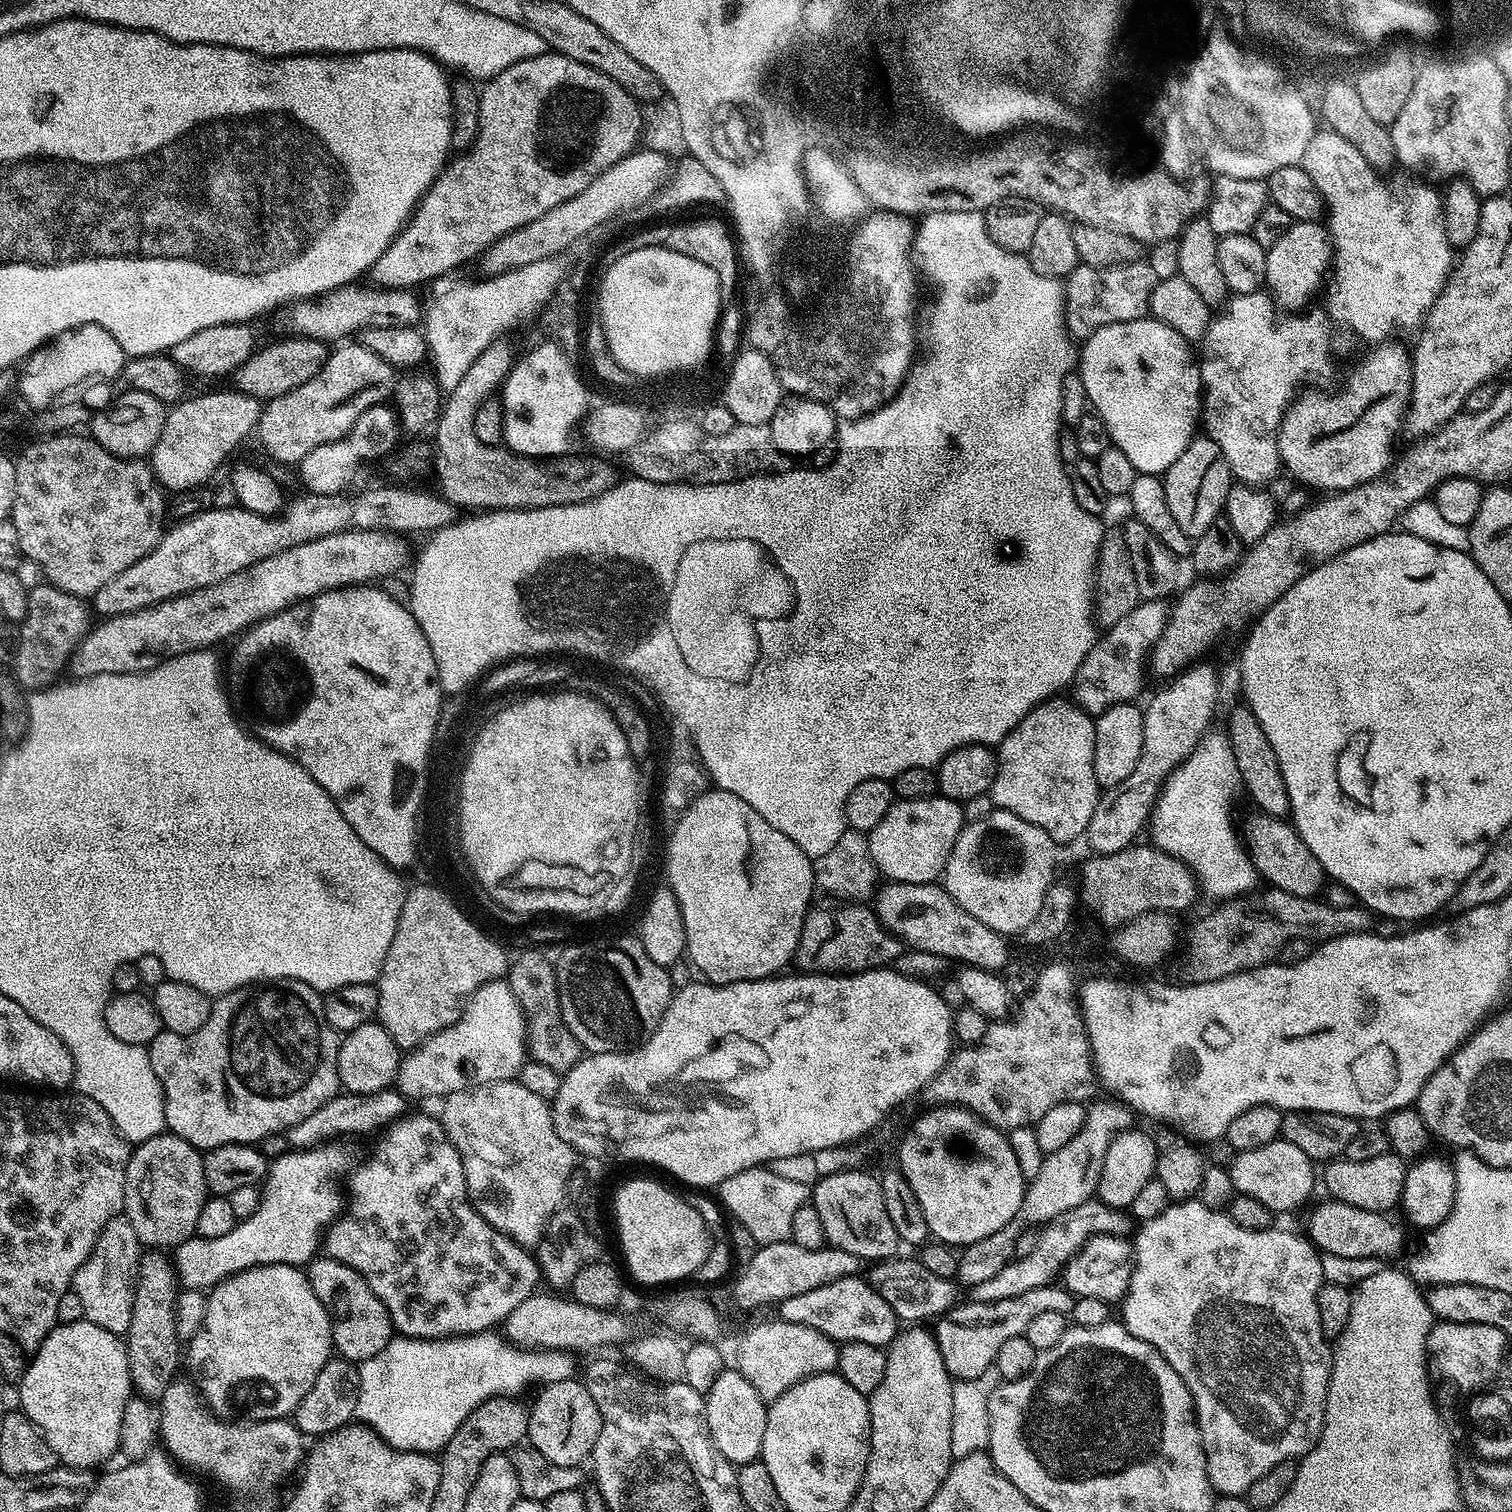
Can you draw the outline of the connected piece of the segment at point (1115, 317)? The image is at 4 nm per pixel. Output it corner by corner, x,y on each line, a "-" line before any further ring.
1144,260
1109,268
1091,268
1088,264
1077,264
1063,285
1064,322
1069,333
1077,341
1083,342
1104,324
1145,319
1149,315
1148,303
1157,279
1151,263

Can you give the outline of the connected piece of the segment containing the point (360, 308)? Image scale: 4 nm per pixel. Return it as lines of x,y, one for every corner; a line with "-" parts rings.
346,284
343,288
297,303
291,311
293,322
300,327
297,328
299,335
325,342
340,342
355,337
363,328
414,328
421,323
422,300
420,304
415,291
406,288
356,287
360,286

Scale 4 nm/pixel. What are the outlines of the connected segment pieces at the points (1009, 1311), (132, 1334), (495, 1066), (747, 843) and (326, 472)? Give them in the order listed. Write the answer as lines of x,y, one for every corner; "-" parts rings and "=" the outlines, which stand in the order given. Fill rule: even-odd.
1053,1283
1044,1284
1040,1288
1026,1290
1026,1294
1018,1294
1015,1298
1002,1298
998,1302
960,1302
939,1317
934,1324
934,1335
949,1376
957,1381
974,1379
987,1368
993,1367
998,1349
1009,1338
1022,1336
1026,1326
1030,1326
1031,1320
1037,1314
1047,1314
1049,1310
1071,1313
1074,1299
1072,1293
1062,1286
1054,1287
=
148,1250
140,1257
140,1266
136,1273
136,1297
134,1298
134,1310
130,1326
126,1333
128,1345
128,1365
130,1366
130,1378
132,1387
145,1400
156,1402
170,1386
170,1382
177,1379
182,1364
182,1341
176,1329
176,1300
179,1299
182,1291
177,1266
173,1257
164,1250
=
507,979
486,982
464,1005
464,1013
449,1028
425,1040
420,1047
409,1051
400,1061
395,1087
405,1096
437,1096
443,1098
458,1090
493,1084
496,1080
516,1080
530,1056
528,1026
524,1008
520,1005
=
713,787
711,790
703,792
685,812
679,813
677,820
680,821
673,826
672,837
668,840
668,880
666,880
666,884
678,898
678,906
682,910
682,922
686,926
686,956
691,967
699,975
701,972
704,975
701,977
709,984
767,980
783,973
787,969
784,967
788,963
790,965
793,963
804,919
807,918
814,904
812,892
814,893
816,873
813,861
798,845
790,842
790,838
786,838
786,834
782,834
782,830
774,830
774,826
770,826
770,822
766,822
766,818
762,818
762,814
758,814
758,810
754,810
754,806
742,802
742,798
738,798
738,794
730,794
721,788
=
387,403
370,406
354,422
354,426
344,435
341,440
326,442
326,446
318,446
306,454
306,458
301,460
298,470
304,474
304,480
308,483
307,488
317,496
334,496
345,491
344,488
352,480
352,475
359,470
360,464
367,460
379,461
388,452
394,451
401,443
400,428
402,420
397,409

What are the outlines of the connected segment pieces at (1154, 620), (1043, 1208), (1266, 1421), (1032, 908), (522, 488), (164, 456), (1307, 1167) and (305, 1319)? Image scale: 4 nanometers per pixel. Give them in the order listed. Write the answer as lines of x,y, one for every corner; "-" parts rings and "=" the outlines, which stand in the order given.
1141,600
1138,606
1134,606
1134,610
1130,610
1130,614
1126,614
1126,618
1122,618
1122,622
1111,625
1105,631
1108,633
1093,643
1086,658
1082,658
1082,666
1078,666
1074,681
1074,688
1076,687
1074,699
1089,716
1093,718
1101,716
1103,712
1110,710
1110,706
1126,704
1137,699
1136,695
1144,688
1144,659
1147,661
1153,655
1153,649
1167,629
1169,617
1170,608
1165,601
=
1097,1099
1089,1103
1084,1113
1082,1130
1078,1130
1078,1134
1074,1134
1066,1146
1045,1155
1042,1170
1038,1170
1038,1175
1027,1181
1018,1214
1014,1214
1014,1218
1010,1218
1002,1230
994,1230
994,1234
978,1238
978,1242
963,1245
955,1275
961,1285
971,1286
994,1278
994,1274
998,1274
998,1270
1002,1270
1002,1266
1006,1266
1016,1256
1016,1243
1027,1228
1049,1224
1058,1218
1058,1214
1066,1214
1066,1210
1074,1210
1074,1206
1082,1206
1095,1197
1098,1178
1102,1174
1102,1162
1106,1158
1106,1150
1110,1150
1110,1142
1114,1142
1120,1132
1127,1132
1133,1127
1132,1109
1119,1099
1108,1099
1112,1100
=
1191,1198
1179,1202
1169,1203
1168,1209
1162,1214
1158,1214
1158,1218
1150,1218
1143,1221
1139,1225
1140,1233
1134,1239
1134,1263
1132,1265
1132,1277
1128,1283
1128,1290
1122,1297
1122,1303
1119,1305
1120,1316
1124,1328
1134,1334
1134,1338
1142,1338
1142,1342
1146,1342
1154,1350
1158,1350
1162,1354
1162,1358
1166,1358
1166,1362
1170,1362
1170,1366
1178,1374
1178,1378
1182,1378
1182,1382
1186,1382
1186,1386
1192,1395
1192,1401
1196,1407
1196,1425
1200,1428
1200,1437
1202,1438
1202,1446
1206,1454
1206,1470
1208,1477
1212,1483
1213,1489
1221,1496
1244,1496
1250,1486
1254,1486
1254,1482
1258,1482
1258,1478
1262,1478
1262,1474
1266,1474
1266,1470
1270,1470
1273,1466
1278,1466
1278,1462
1283,1460
1292,1460
1293,1458
1303,1458
1312,1447
1317,1444
1322,1434
1322,1426
1324,1425
1324,1411
1326,1410
1326,1394
1330,1386
1330,1378
1332,1377
1332,1349
1329,1337
1322,1334
1322,1322
1318,1318
1318,1290
1325,1284
1323,1276
1323,1259
1315,1244
1308,1239
1307,1235
1300,1234
1295,1236
1292,1232
1279,1232
1276,1226
1267,1228
1266,1230
1242,1230
1242,1226
1238,1226
1238,1222
1234,1222
1229,1218
1227,1211
1219,1208
1211,1208
1206,1206
1198,1198
=
993,810
981,821
965,823
944,868
942,886
978,922
1012,938
1015,932
1023,934
1038,918
1042,898
1057,875
1056,851
1058,845
1046,830
1018,818
1018,814
=
501,338
490,342
478,358
474,358
474,363
470,365
470,370
466,370
466,375
462,377
462,382
454,386
454,390
447,393
439,411
439,417
434,424
436,430
436,452
434,448
434,460
436,456
436,484
439,495
451,504
455,504
460,510
495,510
505,512
506,510
518,510
519,508
545,508
546,506
558,506
559,504
577,504
583,500
592,500
595,496
601,496
610,487
608,480
608,466
606,463
596,458
574,458
575,456
564,458
553,472
547,472
543,468
543,463
527,456
518,456
507,447
494,445
483,445
474,434
474,418
478,413
478,408
483,401
487,401
492,391
503,385
504,379
508,377
508,371
518,359
518,352
512,349
512,344
508,338
=
235,387
224,388
221,392
204,392
201,396
189,395
173,403
168,408
168,418
162,428
158,442
152,447
150,463
156,469
165,489
184,492
204,484
220,468
220,463
247,438
257,431
260,422
261,401
249,392
241,392
=
1281,1138
1266,1146
1258,1146
1258,1150
1237,1152
1227,1169
1239,1195
1258,1198
1262,1206
1266,1206
1273,1214
1280,1214
1299,1204
1309,1203
1308,1195
1313,1195
1314,1192
1312,1164
1312,1159
1302,1154
1298,1146
=
263,1264
223,1280
207,1293
207,1298
204,1324
198,1334
187,1341
186,1360
196,1371
195,1379
209,1407
218,1414
245,1412
248,1420
291,1417
298,1402
302,1402
310,1386
314,1386
318,1370
326,1366
334,1352
332,1323
307,1275
295,1264

